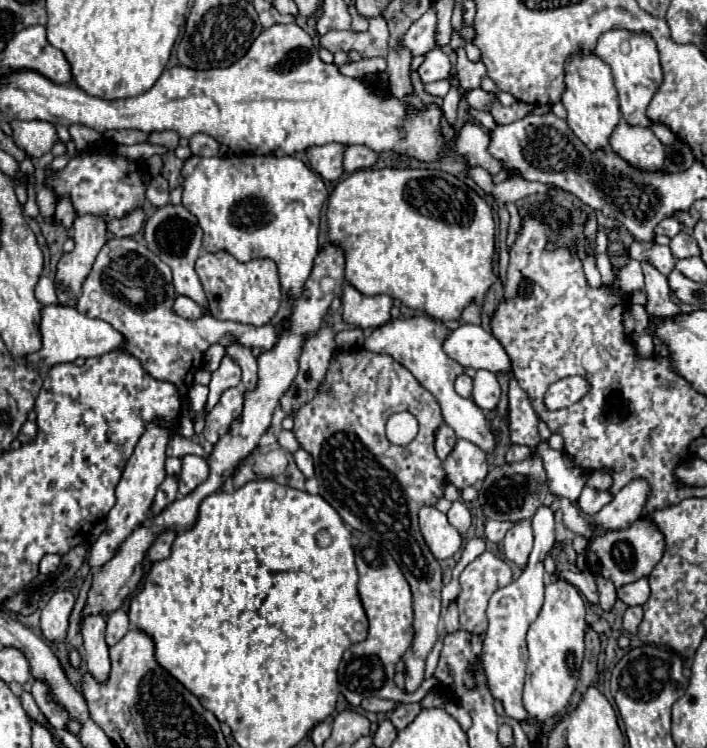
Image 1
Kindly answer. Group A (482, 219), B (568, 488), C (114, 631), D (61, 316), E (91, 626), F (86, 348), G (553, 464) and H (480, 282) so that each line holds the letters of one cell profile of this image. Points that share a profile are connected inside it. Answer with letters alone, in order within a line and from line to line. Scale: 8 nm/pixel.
A H
B G
C
D F
E

